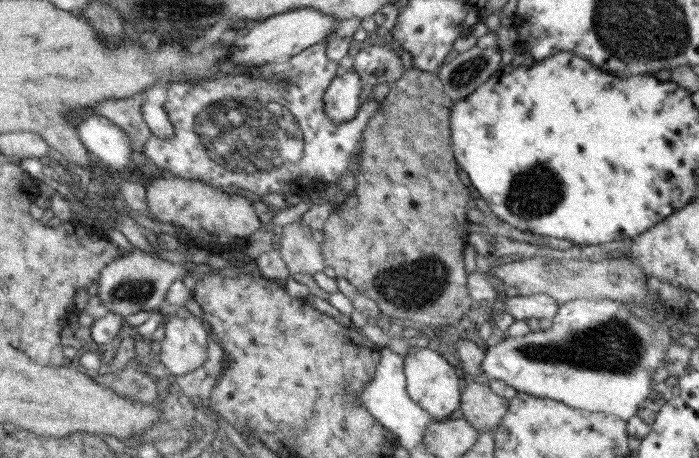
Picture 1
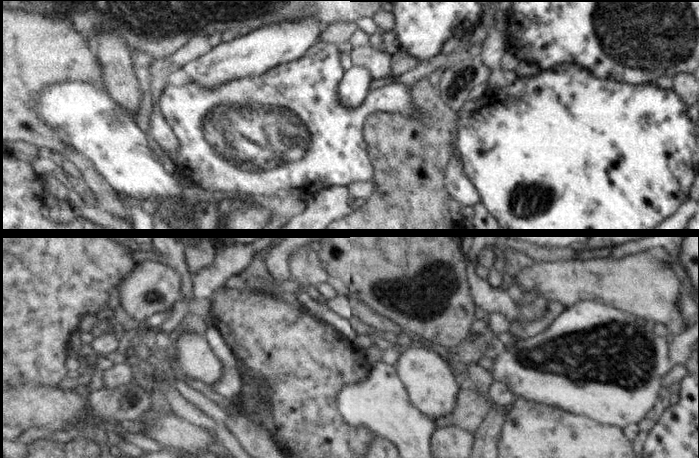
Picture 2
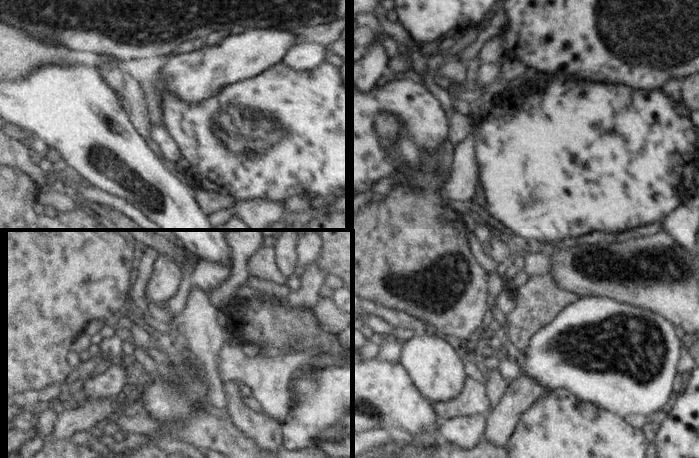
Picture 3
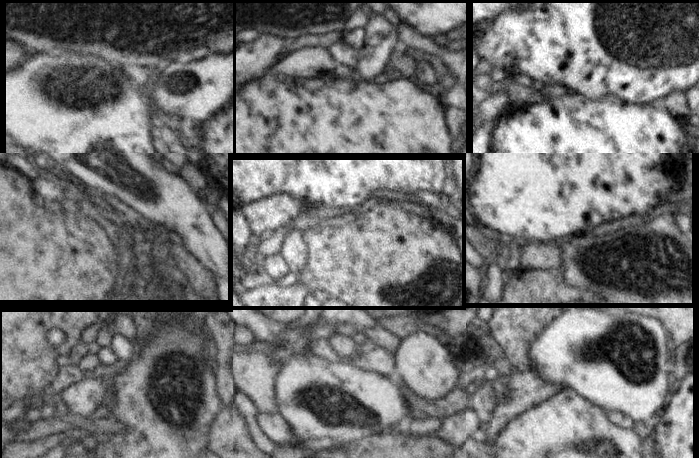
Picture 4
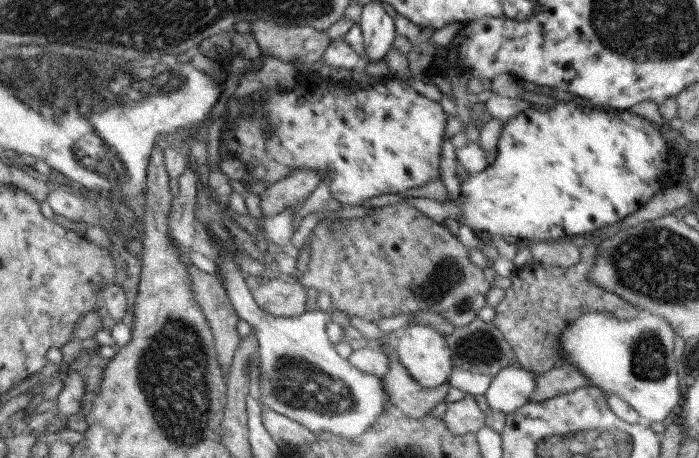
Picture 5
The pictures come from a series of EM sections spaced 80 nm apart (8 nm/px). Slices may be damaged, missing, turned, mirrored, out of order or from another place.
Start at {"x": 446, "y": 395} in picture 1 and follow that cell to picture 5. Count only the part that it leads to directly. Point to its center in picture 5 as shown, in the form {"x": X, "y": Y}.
{"x": 424, "y": 353}

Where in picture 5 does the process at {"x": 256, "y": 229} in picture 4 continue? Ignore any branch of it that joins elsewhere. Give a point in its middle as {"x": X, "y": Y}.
{"x": 278, "y": 198}

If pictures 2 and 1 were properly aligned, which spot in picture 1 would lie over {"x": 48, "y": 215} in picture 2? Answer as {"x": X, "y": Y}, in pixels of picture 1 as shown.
{"x": 45, "y": 214}

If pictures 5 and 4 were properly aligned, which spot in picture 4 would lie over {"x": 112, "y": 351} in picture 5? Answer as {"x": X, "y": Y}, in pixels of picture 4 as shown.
{"x": 114, "y": 357}

